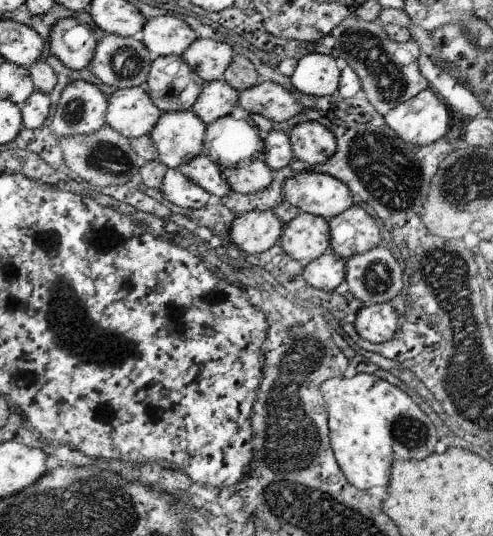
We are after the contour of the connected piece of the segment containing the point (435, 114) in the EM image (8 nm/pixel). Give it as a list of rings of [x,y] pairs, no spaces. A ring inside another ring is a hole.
[[[431,88],[392,108],[385,122],[407,145],[424,147],[445,137],[449,130],[449,107]]]

